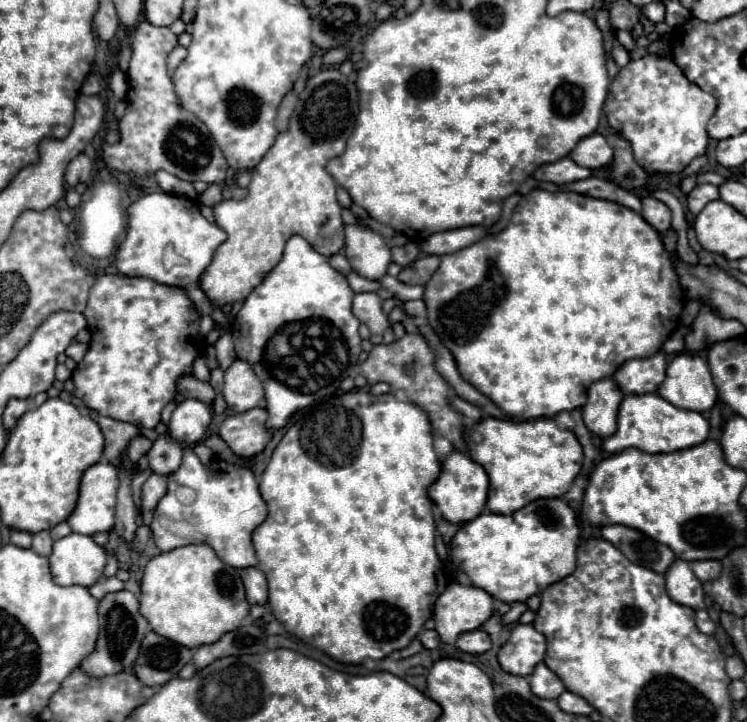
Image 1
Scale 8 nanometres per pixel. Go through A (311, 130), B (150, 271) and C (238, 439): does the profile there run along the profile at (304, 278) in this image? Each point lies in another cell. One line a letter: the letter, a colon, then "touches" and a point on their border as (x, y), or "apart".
A: touches (282, 255)
B: apart
C: touches (267, 418)

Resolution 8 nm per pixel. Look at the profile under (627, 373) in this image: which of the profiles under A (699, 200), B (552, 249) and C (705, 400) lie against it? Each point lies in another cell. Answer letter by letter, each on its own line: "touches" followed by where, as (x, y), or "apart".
A: apart
B: touches (635, 358)
C: touches (663, 378)

